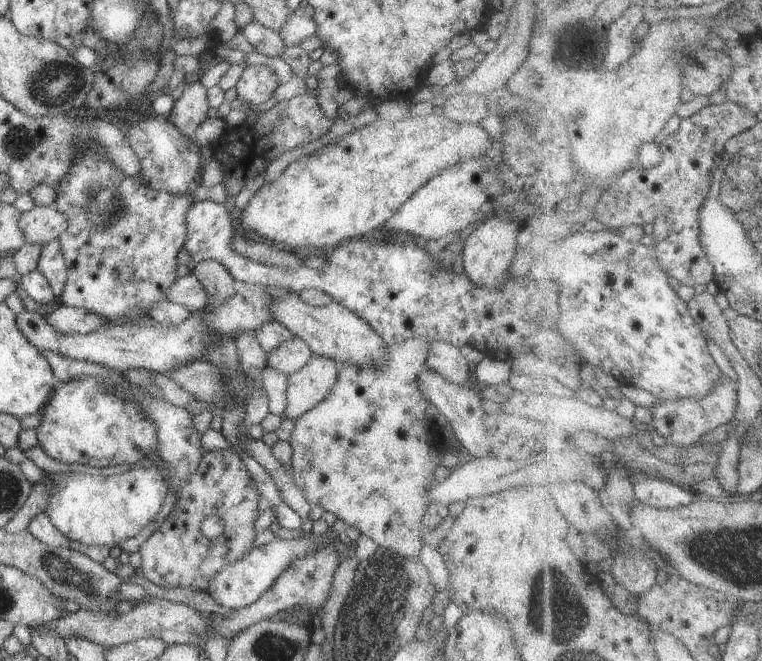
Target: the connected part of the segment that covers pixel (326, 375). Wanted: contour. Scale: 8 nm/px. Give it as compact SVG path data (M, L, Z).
M312 353L305 365L302 365L296 372L286 375L287 405L282 416L286 416L289 419L297 419L314 405L317 405L323 398L326 398L336 382L337 374L340 370L339 366L340 364L334 359Z

